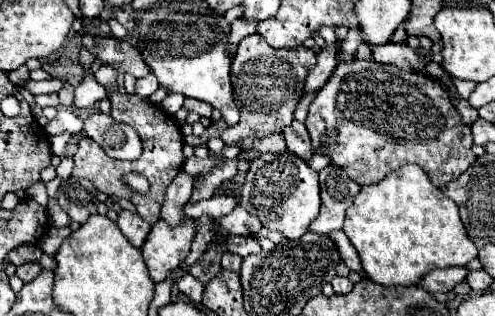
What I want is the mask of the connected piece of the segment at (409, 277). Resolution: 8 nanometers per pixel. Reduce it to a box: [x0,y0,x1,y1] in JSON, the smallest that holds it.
[343,164,477,286]

